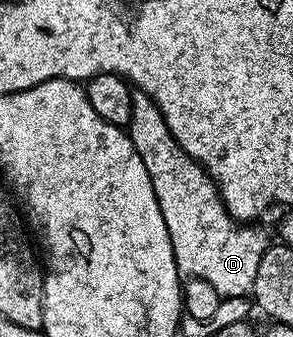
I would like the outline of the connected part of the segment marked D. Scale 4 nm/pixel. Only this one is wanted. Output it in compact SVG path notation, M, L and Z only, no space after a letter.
M141 91L134 93L134 98L132 99L132 111L134 112L134 117L130 120L130 124L128 126L128 139L134 145L134 151L138 158L142 160L142 168L144 172L148 175L148 179L150 180L150 191L152 196L158 200L158 213L160 215L164 215L164 227L166 228L166 236L172 239L172 251L174 252L174 267L175 270L179 274L183 273L183 278L189 279L192 277L199 277L200 279L204 279L208 283L212 283L212 287L216 287L216 291L222 298L230 299L230 297L242 297L245 295L253 294L254 284L256 283L256 271L260 268L260 259L265 255L268 248L268 240L266 241L266 237L261 233L260 230L254 229L258 227L251 227L246 223L238 223L236 224L233 217L231 217L230 212L226 209L226 204L222 202L221 197L218 196L218 189L214 185L214 180L209 177L206 173L205 168L201 165L197 165L195 161L189 157L187 153L185 153L180 147L180 143L176 143L176 139L174 138L174 133L172 131L168 131L168 123L166 122L166 116L161 113L158 109L158 103L151 99L150 94L143 93Z

